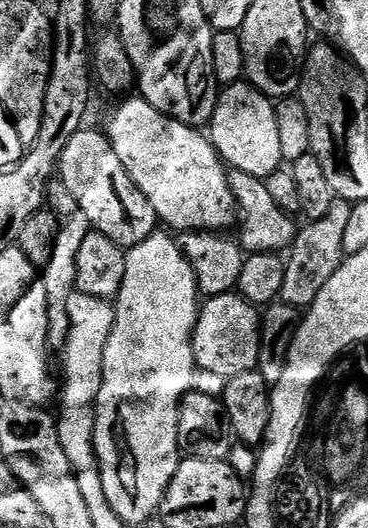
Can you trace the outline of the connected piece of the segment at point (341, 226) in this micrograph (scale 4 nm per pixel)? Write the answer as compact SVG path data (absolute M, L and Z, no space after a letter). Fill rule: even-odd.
M335 202L329 210L320 217L311 219L307 228L299 231L298 237L294 240L288 252L288 259L285 261L286 277L280 297L281 303L291 304L294 308L305 310L310 303L324 290L328 278L336 274L341 266L344 253L344 230L348 227L351 205L346 202ZM290 256L290 260L289 260Z

